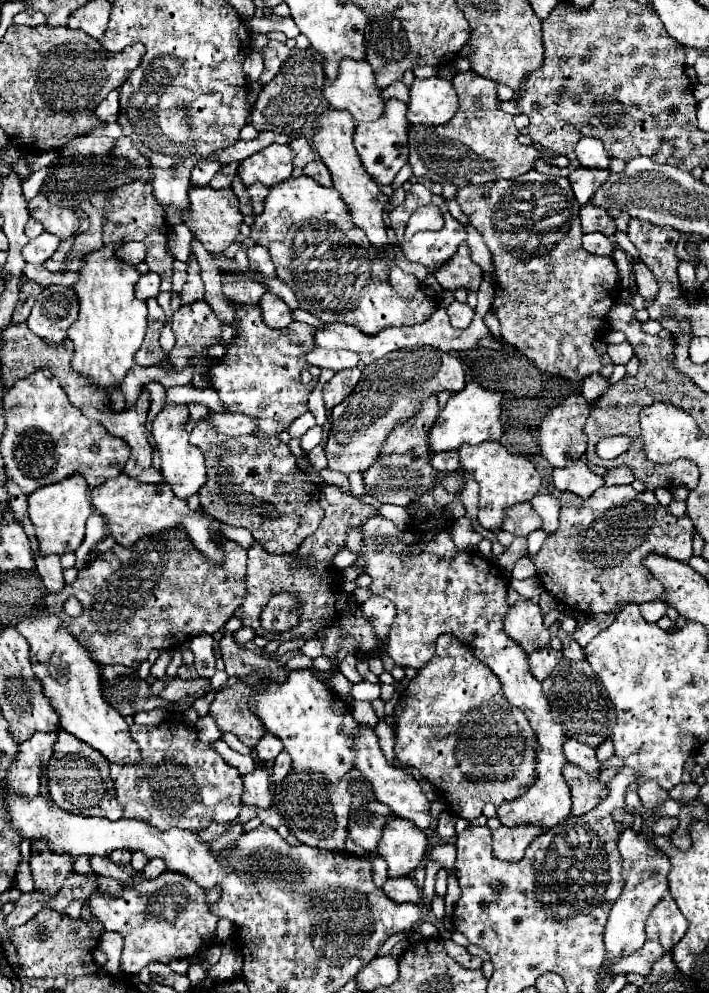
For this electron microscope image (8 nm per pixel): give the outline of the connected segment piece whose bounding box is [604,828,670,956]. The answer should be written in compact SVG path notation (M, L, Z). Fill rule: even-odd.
M626 828L620 834L618 850L622 854L624 890L618 902L614 902L604 930L604 946L610 956L632 954L632 950L638 950L642 946L642 942L646 940L644 934L646 918L652 906L668 892L668 872L670 872L670 858L662 850L654 848L650 836L646 836L644 832L634 832L632 828Z

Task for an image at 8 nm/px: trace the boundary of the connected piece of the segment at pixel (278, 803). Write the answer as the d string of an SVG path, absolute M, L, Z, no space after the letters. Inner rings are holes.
M352 768L338 784L326 782L326 776L320 772L290 772L278 786L274 786L274 808L282 816L282 822L290 832L308 846L318 846L322 850L342 852L346 842L346 822L352 806L362 806L374 800L370 782Z

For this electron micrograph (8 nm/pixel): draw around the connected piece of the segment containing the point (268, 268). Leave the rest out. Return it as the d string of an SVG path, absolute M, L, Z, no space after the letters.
M252 246L252 248L246 248L246 254L248 254L248 260L250 260L250 266L254 272L260 272L262 276L268 276L268 278L274 278L276 272L274 272L274 264L270 260L270 254L266 250L266 246Z

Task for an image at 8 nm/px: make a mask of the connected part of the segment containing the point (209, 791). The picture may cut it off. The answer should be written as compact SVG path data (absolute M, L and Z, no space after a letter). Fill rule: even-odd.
M166 718L158 726L132 726L132 740L140 746L142 762L122 768L116 780L116 796L124 806L124 818L142 818L160 830L206 830L210 824L234 822L240 814L240 772L198 740L198 734L180 718Z

